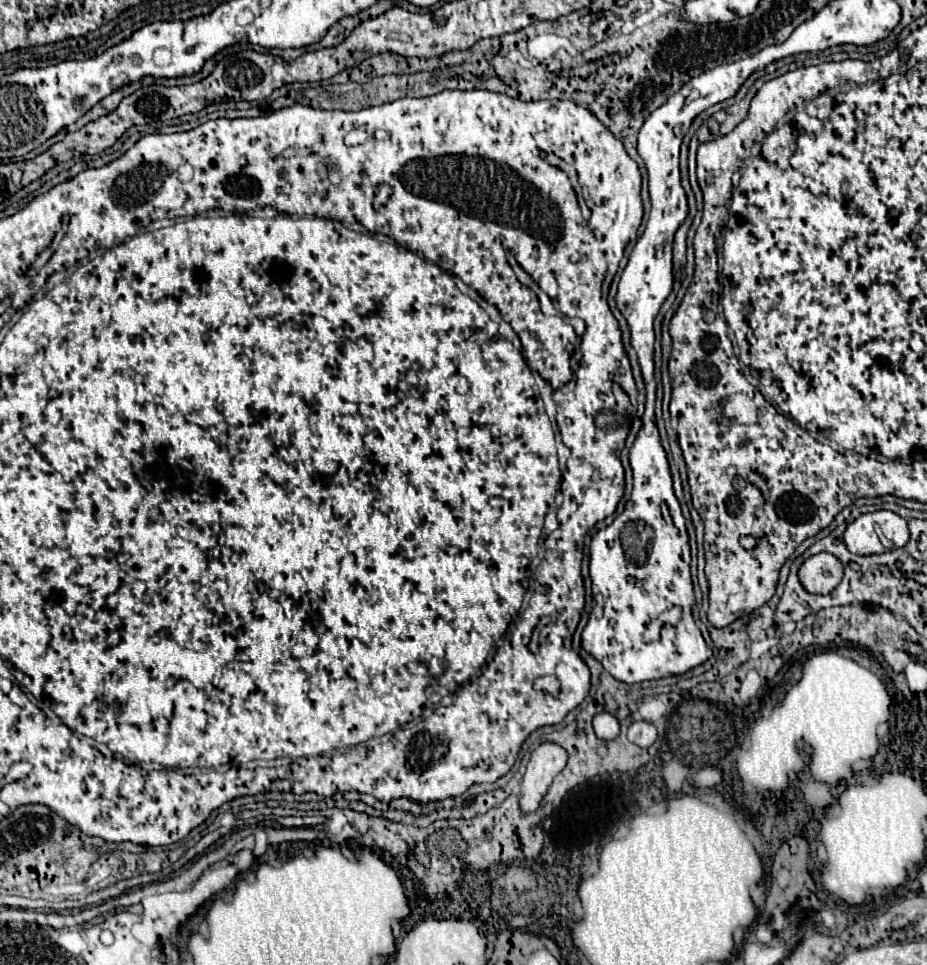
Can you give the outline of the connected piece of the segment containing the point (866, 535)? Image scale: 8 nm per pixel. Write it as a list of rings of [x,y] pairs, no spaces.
[[[891,510],[867,512],[847,524],[845,544],[853,554],[881,554],[909,540],[907,520]]]

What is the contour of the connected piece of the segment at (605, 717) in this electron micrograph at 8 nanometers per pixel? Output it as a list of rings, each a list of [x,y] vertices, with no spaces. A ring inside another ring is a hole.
[[[601,712],[593,718],[593,728],[595,728],[595,734],[603,740],[613,740],[617,738],[619,734],[619,722],[613,714],[609,712]]]

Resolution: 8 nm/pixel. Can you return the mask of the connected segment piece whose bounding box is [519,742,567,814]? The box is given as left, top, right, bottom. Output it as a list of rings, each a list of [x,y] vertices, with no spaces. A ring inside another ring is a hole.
[[[541,742],[531,752],[531,760],[527,764],[527,772],[521,784],[519,802],[523,812],[529,814],[537,810],[553,778],[565,768],[565,764],[567,764],[567,750],[563,746],[557,746],[555,742]]]

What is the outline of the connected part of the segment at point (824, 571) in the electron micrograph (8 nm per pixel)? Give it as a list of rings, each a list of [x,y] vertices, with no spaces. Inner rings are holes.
[[[829,552],[809,556],[799,566],[799,580],[811,594],[829,594],[843,578],[843,564]]]

